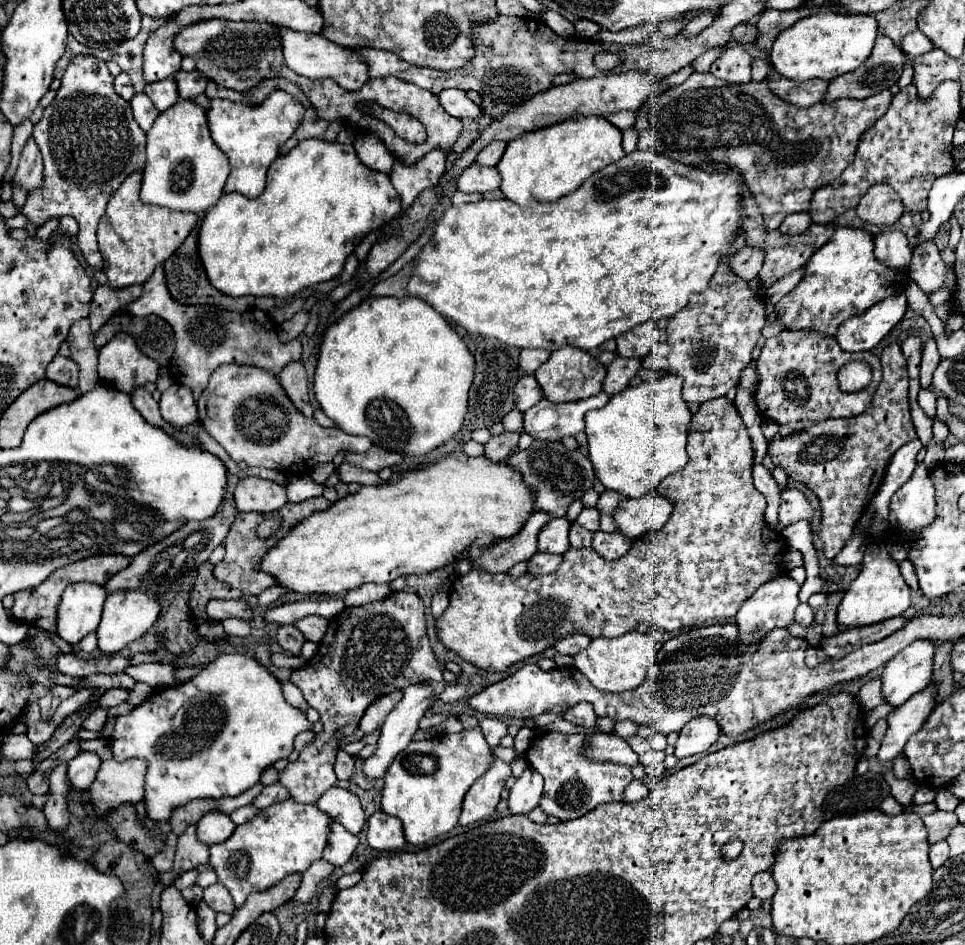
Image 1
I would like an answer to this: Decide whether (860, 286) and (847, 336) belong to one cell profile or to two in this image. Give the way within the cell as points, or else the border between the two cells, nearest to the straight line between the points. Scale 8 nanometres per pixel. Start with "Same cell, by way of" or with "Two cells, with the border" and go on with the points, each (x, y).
Two cells, with the border (835, 336), (837, 328), (845, 320), (852, 317), (852, 315), (859, 315), (861, 312), (866, 311), (866, 309), (873, 307), (876, 303), (905, 291)

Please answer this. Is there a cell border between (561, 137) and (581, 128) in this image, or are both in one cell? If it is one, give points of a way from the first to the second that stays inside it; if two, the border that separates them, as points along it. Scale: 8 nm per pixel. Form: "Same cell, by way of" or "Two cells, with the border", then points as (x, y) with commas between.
Same cell, by way of (570, 128)

